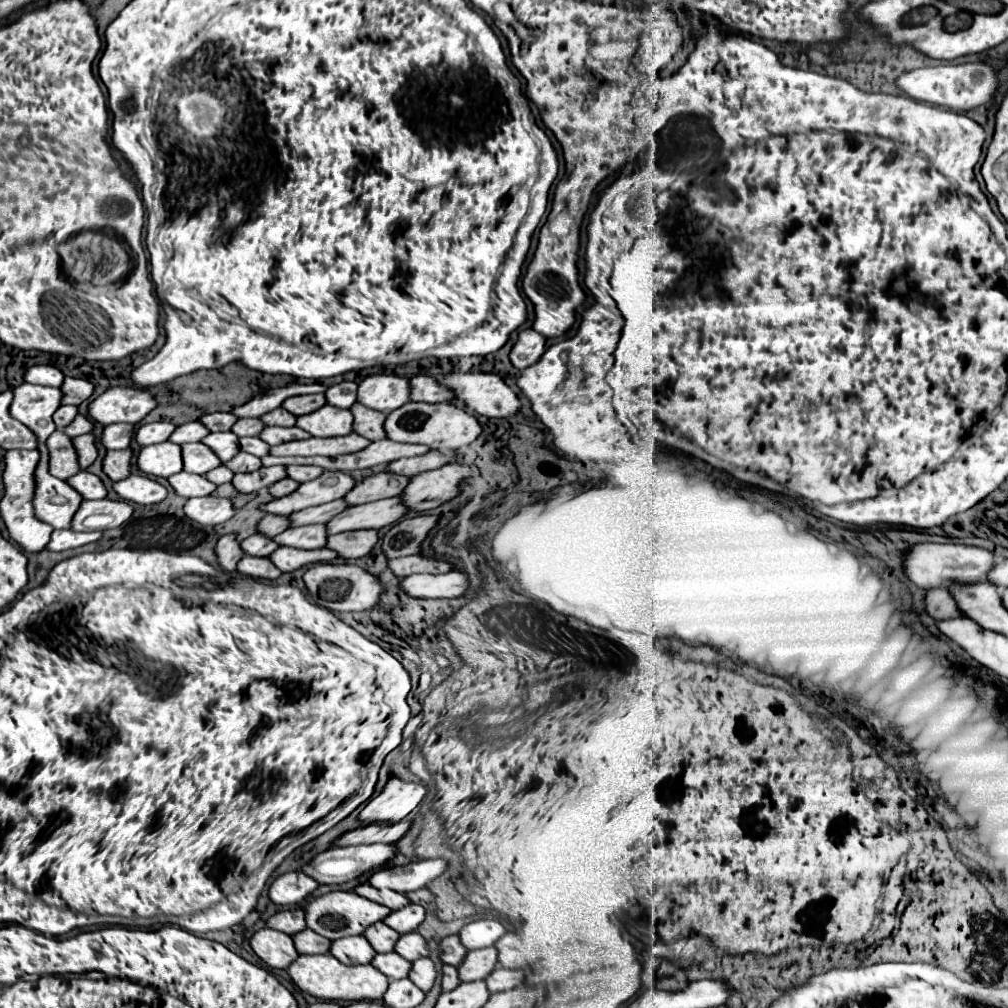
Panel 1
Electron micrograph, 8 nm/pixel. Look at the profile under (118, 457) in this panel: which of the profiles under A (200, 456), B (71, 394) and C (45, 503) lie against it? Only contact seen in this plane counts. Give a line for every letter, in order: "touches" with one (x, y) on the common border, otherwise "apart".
A: apart
B: apart
C: apart

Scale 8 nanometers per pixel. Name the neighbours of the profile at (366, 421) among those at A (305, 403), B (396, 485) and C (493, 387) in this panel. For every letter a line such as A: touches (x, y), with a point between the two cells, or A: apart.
A: apart
B: apart
C: apart

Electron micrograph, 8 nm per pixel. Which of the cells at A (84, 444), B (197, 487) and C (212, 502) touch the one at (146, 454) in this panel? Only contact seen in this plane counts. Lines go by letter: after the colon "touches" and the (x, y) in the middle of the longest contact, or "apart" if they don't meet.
A: apart
B: touches (174, 474)
C: apart

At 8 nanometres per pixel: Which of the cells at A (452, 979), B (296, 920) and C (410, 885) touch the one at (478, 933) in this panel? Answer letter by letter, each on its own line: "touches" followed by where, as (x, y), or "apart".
A: apart
B: apart
C: apart

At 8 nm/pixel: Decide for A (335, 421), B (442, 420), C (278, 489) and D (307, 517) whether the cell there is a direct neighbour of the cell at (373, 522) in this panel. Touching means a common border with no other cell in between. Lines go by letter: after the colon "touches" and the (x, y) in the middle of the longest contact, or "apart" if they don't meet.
A: apart
B: apart
C: apart
D: touches (337, 514)

